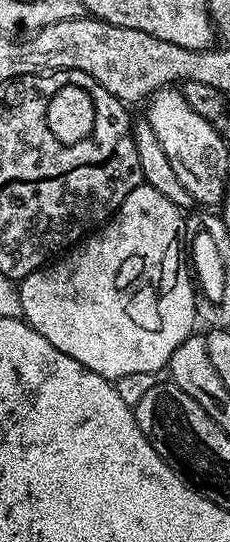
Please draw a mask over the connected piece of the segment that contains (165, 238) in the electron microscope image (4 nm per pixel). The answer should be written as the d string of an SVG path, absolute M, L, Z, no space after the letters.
M147 185L136 187L107 224L89 234L78 250L69 250L47 270L35 271L19 280L24 322L42 333L54 349L66 353L66 357L74 357L74 361L109 381L130 373L165 370L174 349L193 334L192 326L198 323L198 291L186 262L185 216L180 208L166 201L158 189Z

